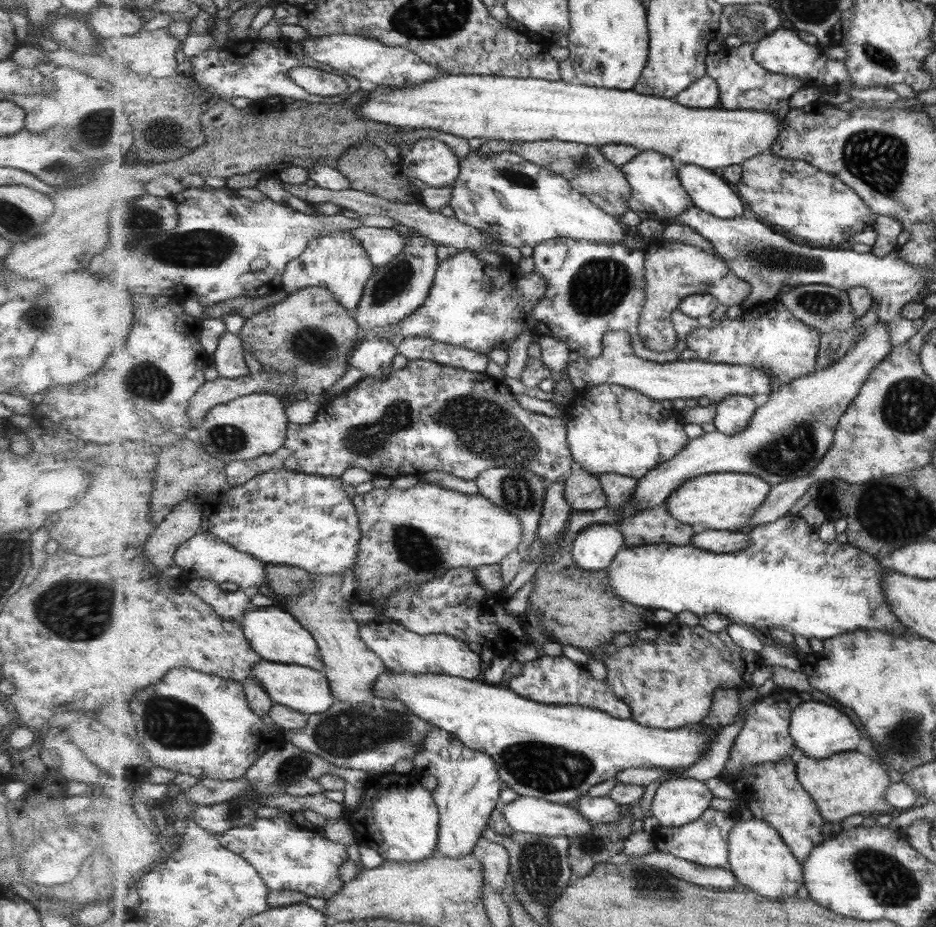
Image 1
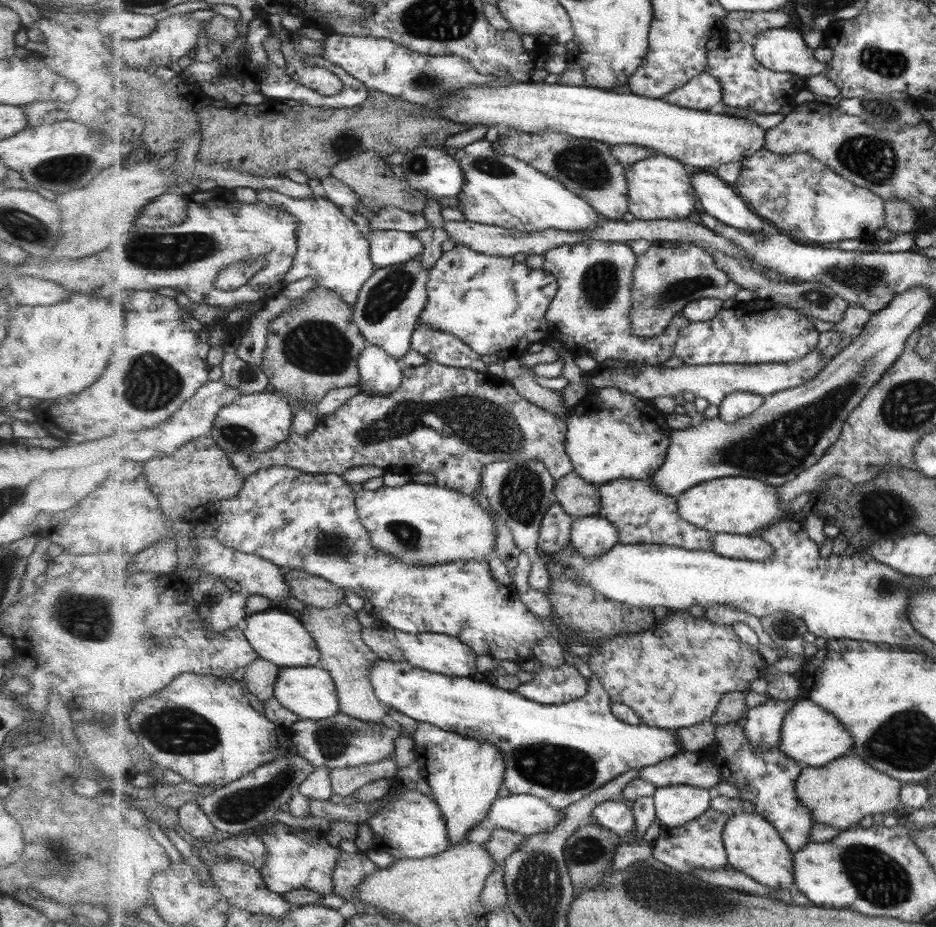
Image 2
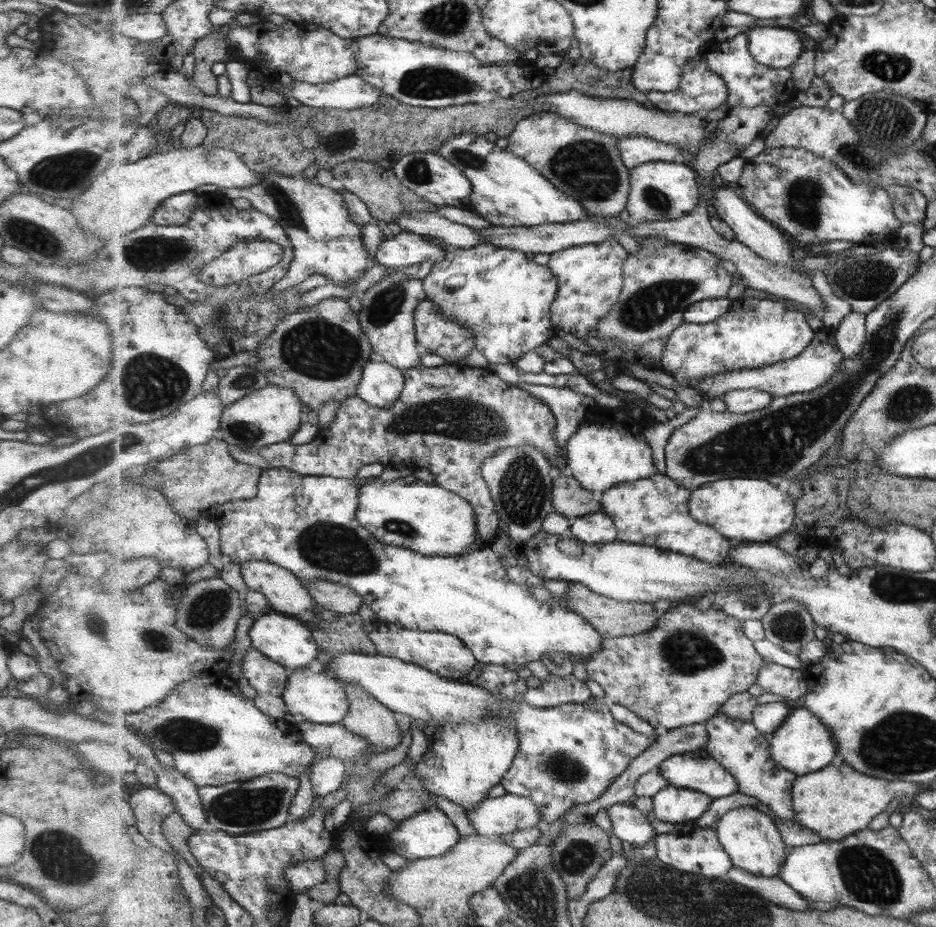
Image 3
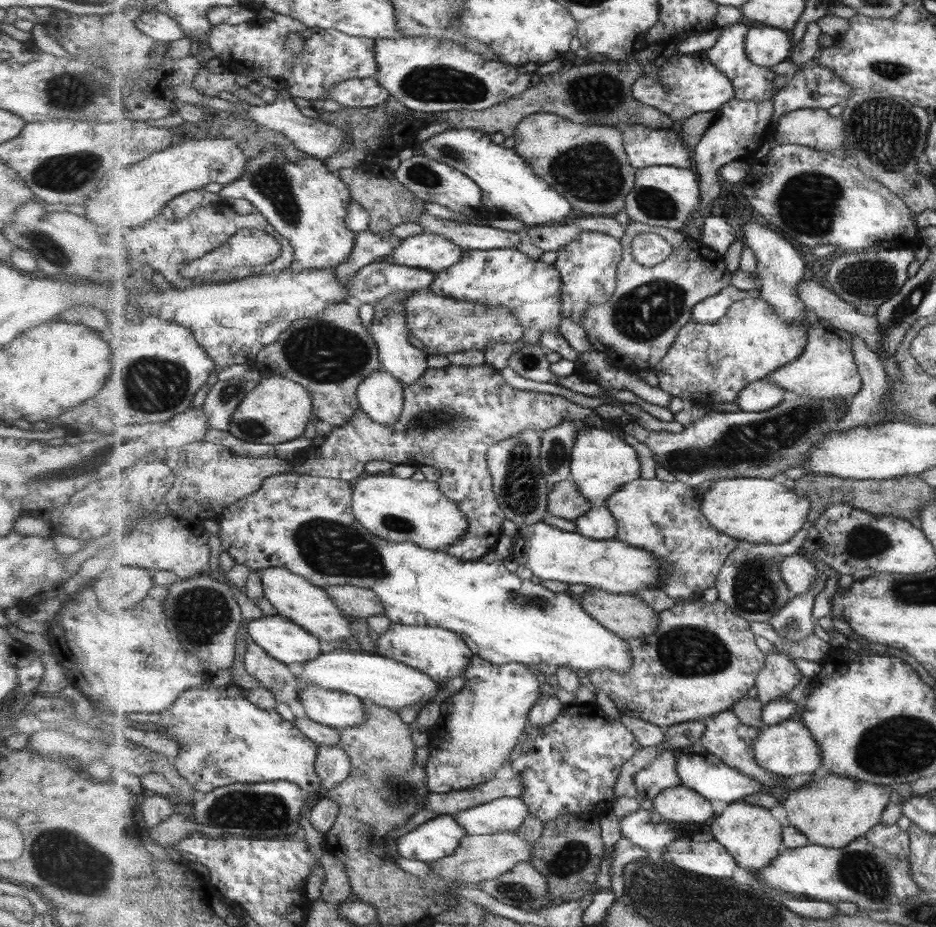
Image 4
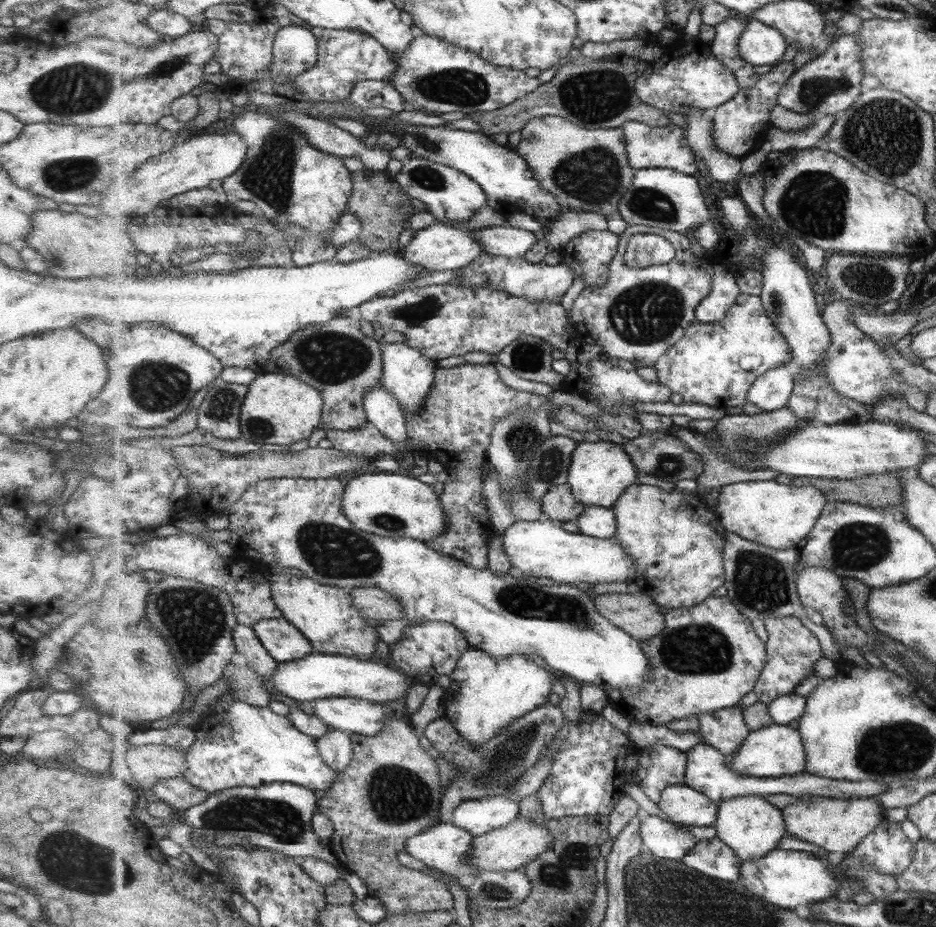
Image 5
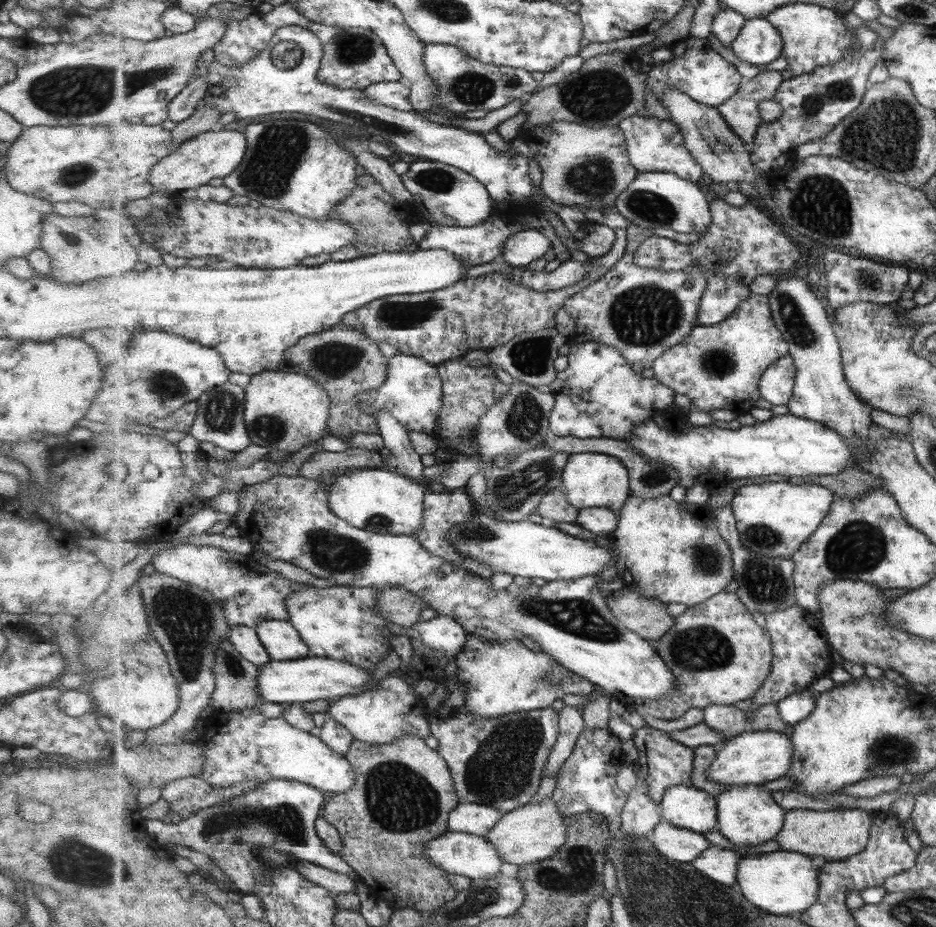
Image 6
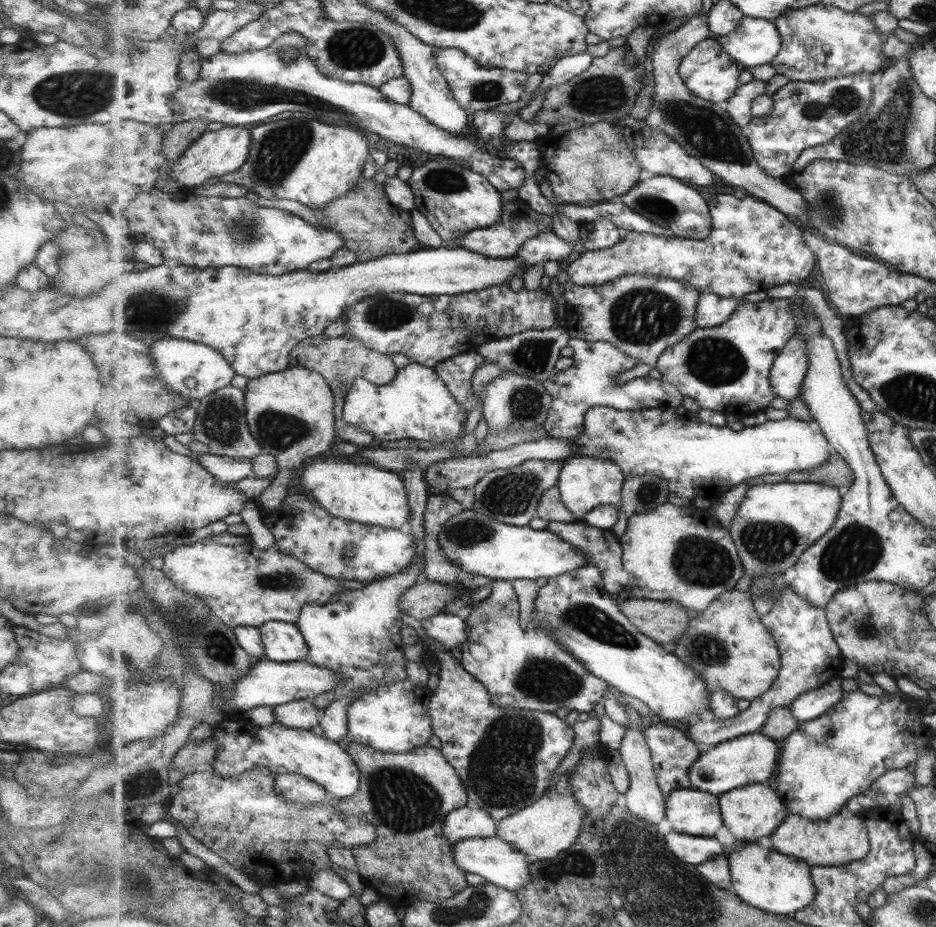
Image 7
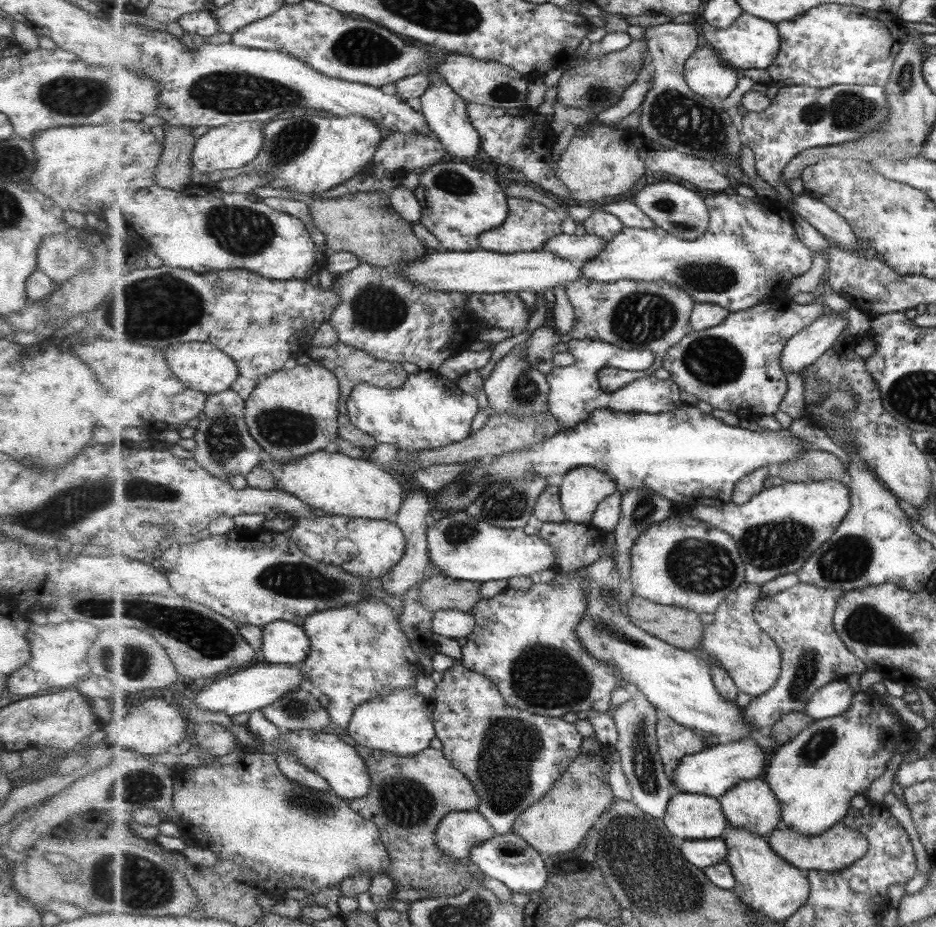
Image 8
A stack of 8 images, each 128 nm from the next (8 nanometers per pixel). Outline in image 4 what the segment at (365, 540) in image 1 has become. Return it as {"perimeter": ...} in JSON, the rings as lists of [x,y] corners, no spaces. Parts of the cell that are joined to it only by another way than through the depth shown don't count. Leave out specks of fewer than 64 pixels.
{"perimeter":[[[391,474],[365,475],[354,481],[353,489],[354,518],[358,519],[367,530],[381,538],[393,542],[414,542],[431,550],[445,550],[447,546],[461,541],[470,532],[470,519],[459,508],[454,499],[447,498],[438,481],[411,480]]]}

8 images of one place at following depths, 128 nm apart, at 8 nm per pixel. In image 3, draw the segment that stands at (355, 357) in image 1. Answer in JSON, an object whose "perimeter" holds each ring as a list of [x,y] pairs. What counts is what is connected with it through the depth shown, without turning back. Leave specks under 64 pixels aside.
{"perimeter":[[[374,356],[364,369],[358,396],[371,406],[391,408],[399,402],[405,384],[403,371]]]}

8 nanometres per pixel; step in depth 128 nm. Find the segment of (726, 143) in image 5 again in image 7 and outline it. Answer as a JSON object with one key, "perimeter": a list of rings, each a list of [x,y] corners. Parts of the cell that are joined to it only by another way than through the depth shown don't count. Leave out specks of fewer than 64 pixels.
{"perimeter":[[[754,79],[738,88],[738,92],[724,105],[733,121],[741,128],[748,126],[754,119],[752,108],[753,100],[759,95],[765,94],[767,81]]]}

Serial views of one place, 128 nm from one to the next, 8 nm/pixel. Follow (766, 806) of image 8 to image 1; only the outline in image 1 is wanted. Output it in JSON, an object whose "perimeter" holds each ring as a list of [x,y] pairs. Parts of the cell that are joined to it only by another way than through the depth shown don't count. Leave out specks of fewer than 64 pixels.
{"perimeter":[[[756,817],[743,821],[737,818],[736,826],[731,830],[730,870],[741,885],[749,886],[767,898],[795,896],[806,881],[802,863],[790,846],[773,826]]]}

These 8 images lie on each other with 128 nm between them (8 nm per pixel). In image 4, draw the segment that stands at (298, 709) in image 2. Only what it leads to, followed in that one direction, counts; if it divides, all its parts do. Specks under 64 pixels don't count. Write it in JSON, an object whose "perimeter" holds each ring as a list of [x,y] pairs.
{"perimeter":[[[311,684],[301,688],[299,697],[306,716],[329,728],[342,730],[367,722],[367,704],[355,694]]]}

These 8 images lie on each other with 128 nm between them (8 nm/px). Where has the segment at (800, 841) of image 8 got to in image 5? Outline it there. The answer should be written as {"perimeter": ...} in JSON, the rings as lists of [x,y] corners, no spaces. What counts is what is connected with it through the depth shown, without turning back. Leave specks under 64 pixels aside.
{"perimeter":[[[826,797],[802,798],[800,802],[791,804],[782,810],[786,820],[786,834],[801,841],[819,846],[828,852],[851,853],[859,844],[880,825],[885,816],[879,809],[877,797],[855,798],[855,799],[831,799]]]}

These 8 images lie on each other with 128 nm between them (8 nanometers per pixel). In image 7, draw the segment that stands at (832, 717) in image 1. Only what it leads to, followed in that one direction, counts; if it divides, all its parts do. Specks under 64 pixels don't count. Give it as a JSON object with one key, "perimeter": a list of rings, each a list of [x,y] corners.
{"perimeter":[[[746,734],[727,742],[703,750],[703,754],[691,765],[689,778],[693,789],[722,795],[742,786],[774,781],[779,768],[779,757],[782,756],[782,743],[766,734]]]}

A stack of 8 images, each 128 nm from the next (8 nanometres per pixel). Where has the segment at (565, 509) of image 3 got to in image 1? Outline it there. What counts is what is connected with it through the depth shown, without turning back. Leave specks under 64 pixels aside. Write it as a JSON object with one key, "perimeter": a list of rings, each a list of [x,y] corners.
{"perimeter":[[[584,469],[573,471],[565,481],[565,498],[581,512],[605,509],[609,504],[599,477]]]}

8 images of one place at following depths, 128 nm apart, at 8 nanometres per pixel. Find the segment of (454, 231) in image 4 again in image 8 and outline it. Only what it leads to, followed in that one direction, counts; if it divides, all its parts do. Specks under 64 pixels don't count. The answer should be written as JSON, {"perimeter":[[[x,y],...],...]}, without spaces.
{"perimeter":[[[565,233],[551,238],[543,251],[553,252],[566,260],[585,263],[591,258],[597,258],[597,254],[607,248],[607,241],[601,237],[586,233],[583,236],[568,235]]]}

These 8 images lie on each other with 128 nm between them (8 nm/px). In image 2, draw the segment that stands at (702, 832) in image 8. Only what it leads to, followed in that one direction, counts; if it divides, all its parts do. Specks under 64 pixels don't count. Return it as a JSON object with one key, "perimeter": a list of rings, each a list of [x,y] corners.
{"perimeter":[[[679,784],[658,788],[652,798],[661,825],[679,827],[705,815],[711,809],[714,792],[709,788]]]}

